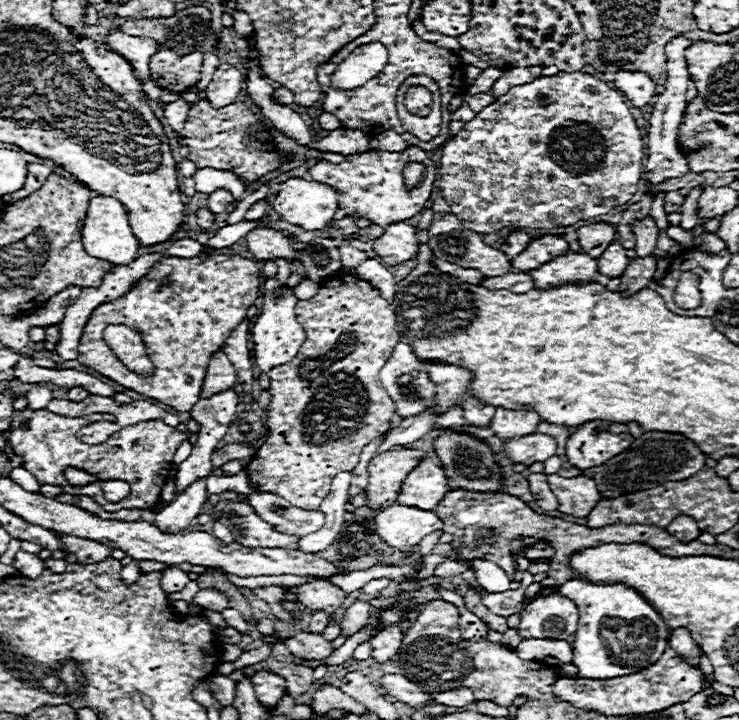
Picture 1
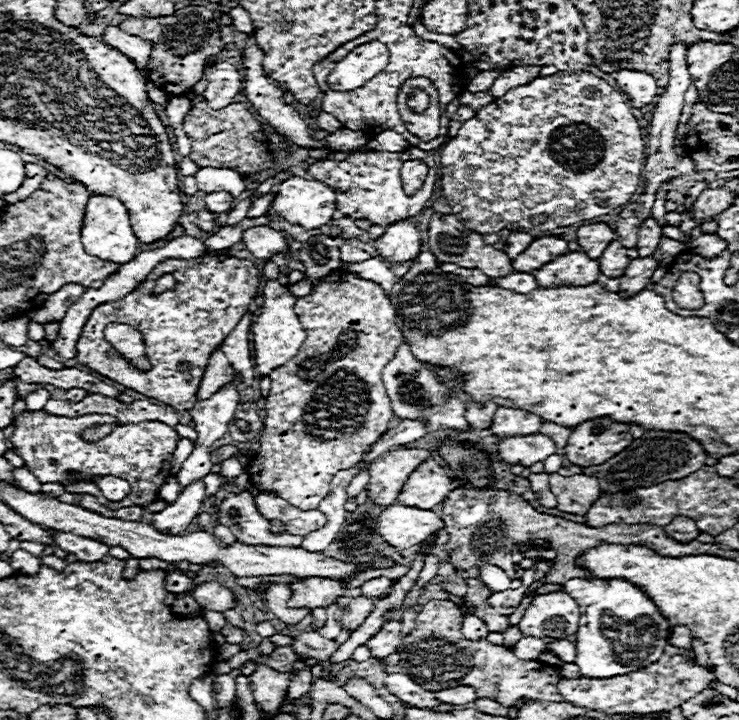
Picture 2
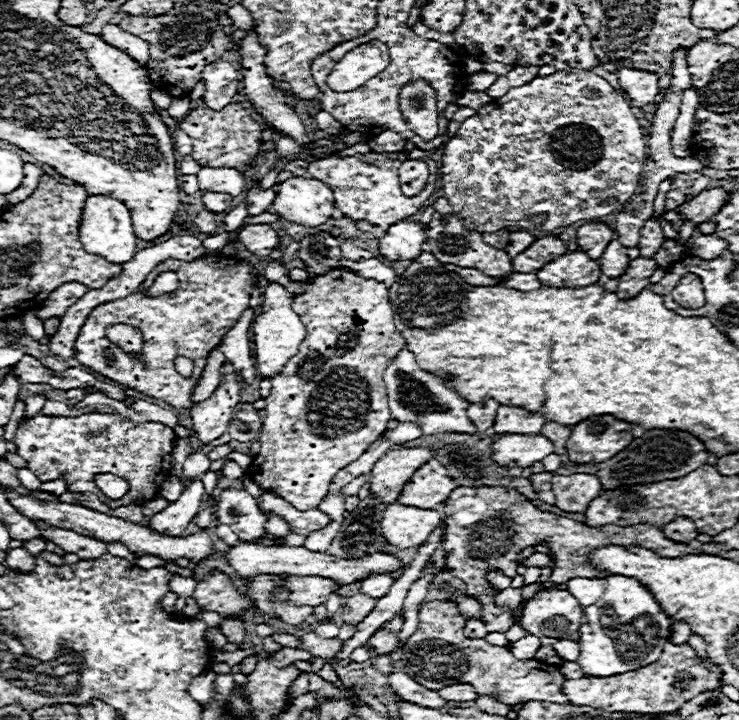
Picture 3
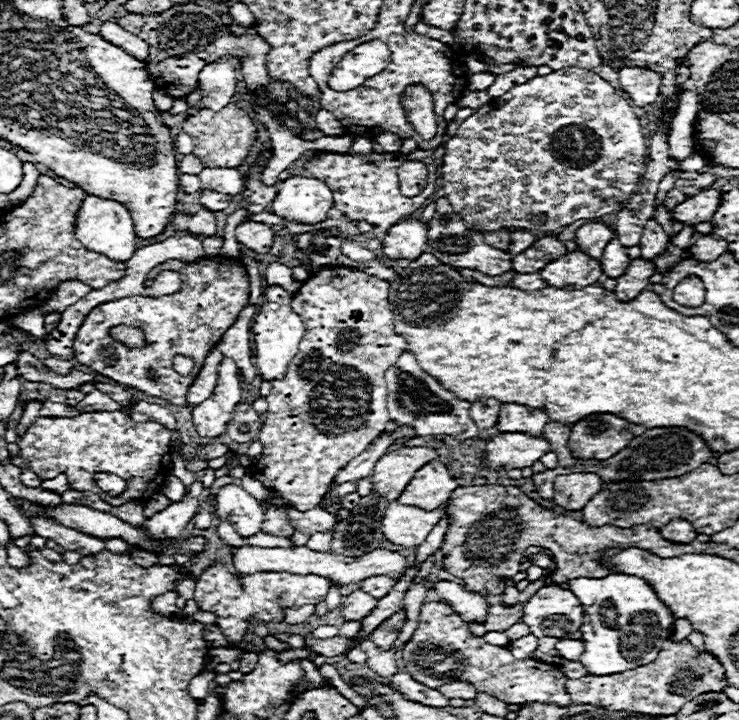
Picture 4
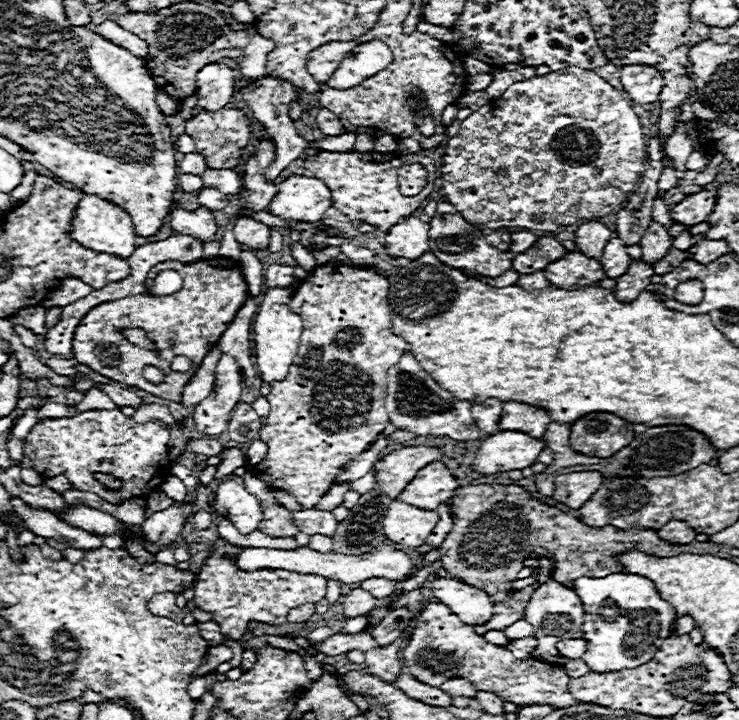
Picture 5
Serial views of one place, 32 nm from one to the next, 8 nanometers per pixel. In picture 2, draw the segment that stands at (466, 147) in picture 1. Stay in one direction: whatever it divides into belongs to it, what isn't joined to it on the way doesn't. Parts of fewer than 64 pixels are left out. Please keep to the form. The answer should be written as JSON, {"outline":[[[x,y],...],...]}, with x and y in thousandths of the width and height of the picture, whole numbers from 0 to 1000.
{"outline":[[[785,97],[752,100],[752,103],[736,106],[736,108],[728,106],[725,111],[714,114],[709,119],[698,119],[698,122],[687,125],[679,136],[671,136],[666,144],[647,153],[639,167],[628,169],[625,178],[620,181],[620,186],[598,203],[598,225],[595,225],[598,231],[593,233],[593,244],[595,244],[598,272],[609,283],[612,297],[622,300],[625,311],[633,319],[641,319],[647,325],[666,325],[679,317],[687,317],[687,319],[701,319],[701,317],[747,319],[747,317],[774,314],[785,306],[801,306],[806,300],[823,297],[825,292],[831,292],[836,286],[844,286],[861,267],[866,242],[871,239],[871,219],[874,219],[871,208],[874,208],[874,203],[871,203],[869,181],[866,181],[861,164],[855,161],[853,147],[847,144],[847,136],[842,128],[834,128],[823,114],[817,114],[815,108],[809,108],[798,100],[785,100]]]}

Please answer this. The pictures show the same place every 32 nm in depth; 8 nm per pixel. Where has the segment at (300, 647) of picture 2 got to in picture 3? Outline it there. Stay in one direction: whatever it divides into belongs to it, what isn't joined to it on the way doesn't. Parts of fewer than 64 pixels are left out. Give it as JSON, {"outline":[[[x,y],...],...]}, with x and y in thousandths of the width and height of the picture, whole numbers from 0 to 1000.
{"outline":[[[414,878],[406,883],[403,903],[414,903],[425,914],[449,914],[455,906],[460,906],[463,892],[457,886],[433,886],[428,878]]]}

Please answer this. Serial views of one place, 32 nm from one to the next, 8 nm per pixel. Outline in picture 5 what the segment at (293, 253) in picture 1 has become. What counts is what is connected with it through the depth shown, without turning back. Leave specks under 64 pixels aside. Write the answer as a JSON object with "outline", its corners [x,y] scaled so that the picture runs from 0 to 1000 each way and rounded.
{"outline":[[[327,300],[317,314],[317,328],[325,339],[341,347],[363,347],[365,339],[365,317],[355,308],[341,306],[338,300]]]}

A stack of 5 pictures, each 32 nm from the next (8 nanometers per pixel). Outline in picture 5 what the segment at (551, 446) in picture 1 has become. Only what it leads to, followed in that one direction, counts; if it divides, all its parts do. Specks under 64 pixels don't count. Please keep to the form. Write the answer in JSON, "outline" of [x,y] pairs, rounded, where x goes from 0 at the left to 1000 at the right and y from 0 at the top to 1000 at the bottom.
{"outline":[[[674,600],[652,611],[641,650],[658,658],[671,658],[679,653],[706,653],[712,647],[720,647],[736,622],[736,611],[709,606],[709,600]]]}

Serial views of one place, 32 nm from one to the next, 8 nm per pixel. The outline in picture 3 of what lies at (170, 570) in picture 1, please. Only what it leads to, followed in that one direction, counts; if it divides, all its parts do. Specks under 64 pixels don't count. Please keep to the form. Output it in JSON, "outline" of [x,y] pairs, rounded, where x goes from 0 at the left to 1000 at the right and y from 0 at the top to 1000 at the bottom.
{"outline":[[[235,797],[227,811],[230,811],[230,822],[238,822],[241,828],[260,828],[263,814],[265,814],[260,803],[249,803],[244,797]]]}

